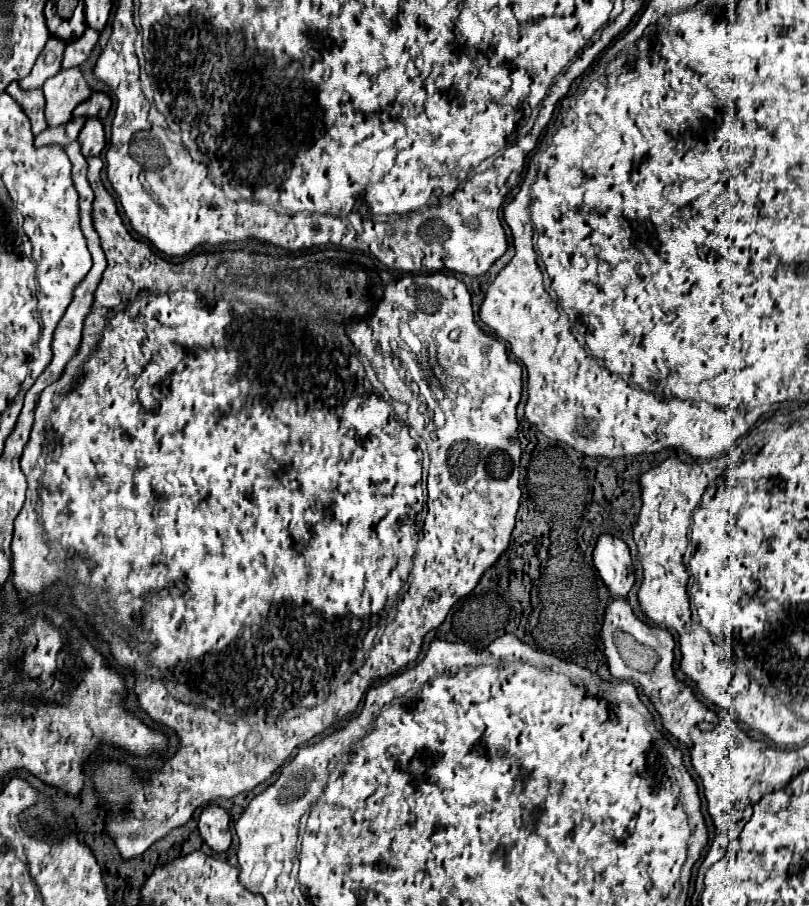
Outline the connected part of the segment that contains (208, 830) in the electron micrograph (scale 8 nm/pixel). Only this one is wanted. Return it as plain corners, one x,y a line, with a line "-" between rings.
208,804
200,814
200,822
198,822
200,834
214,852
226,852
230,848
232,834
228,822
230,822
228,812
214,804

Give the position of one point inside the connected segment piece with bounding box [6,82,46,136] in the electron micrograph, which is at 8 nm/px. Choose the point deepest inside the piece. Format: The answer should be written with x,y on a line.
32,101

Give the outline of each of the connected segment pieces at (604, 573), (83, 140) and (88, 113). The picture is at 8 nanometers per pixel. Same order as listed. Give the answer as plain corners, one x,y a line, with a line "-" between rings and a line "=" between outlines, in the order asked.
610,534
598,538
594,550
594,566
600,572
600,578
608,586
614,598
626,598
630,588
634,586
634,564
630,558
628,546
=
86,122
80,136
80,148
82,148
82,154
86,158
90,156
98,156
104,148
104,128
102,128
102,122
=
94,92
88,102
82,102
76,110
74,110
74,118
98,118
104,120
106,114
110,110
110,98
102,92

